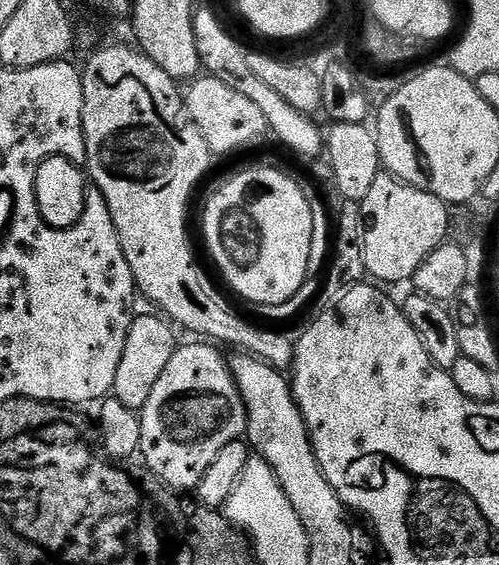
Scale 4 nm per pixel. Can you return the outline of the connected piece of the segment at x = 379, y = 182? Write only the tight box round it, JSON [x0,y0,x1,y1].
[360,173,450,284]

